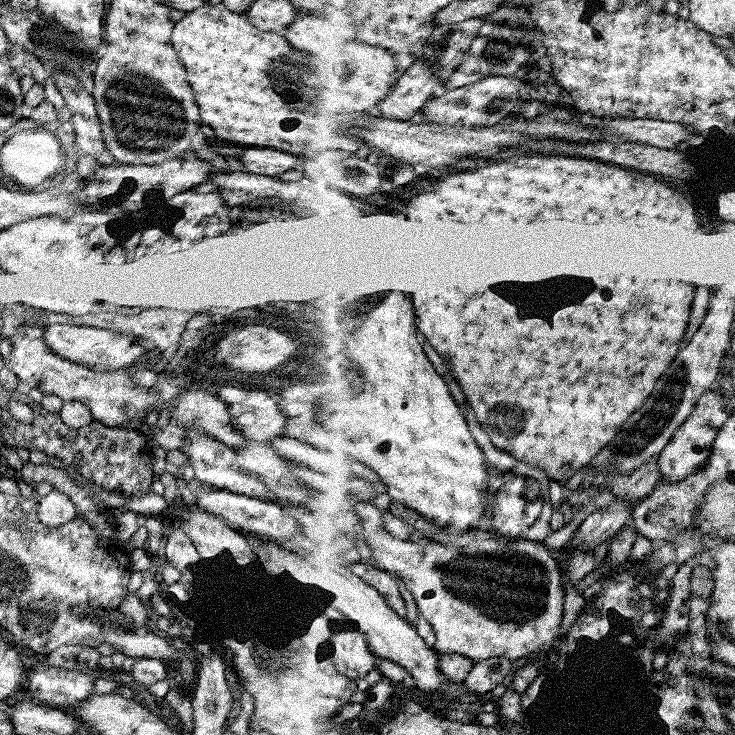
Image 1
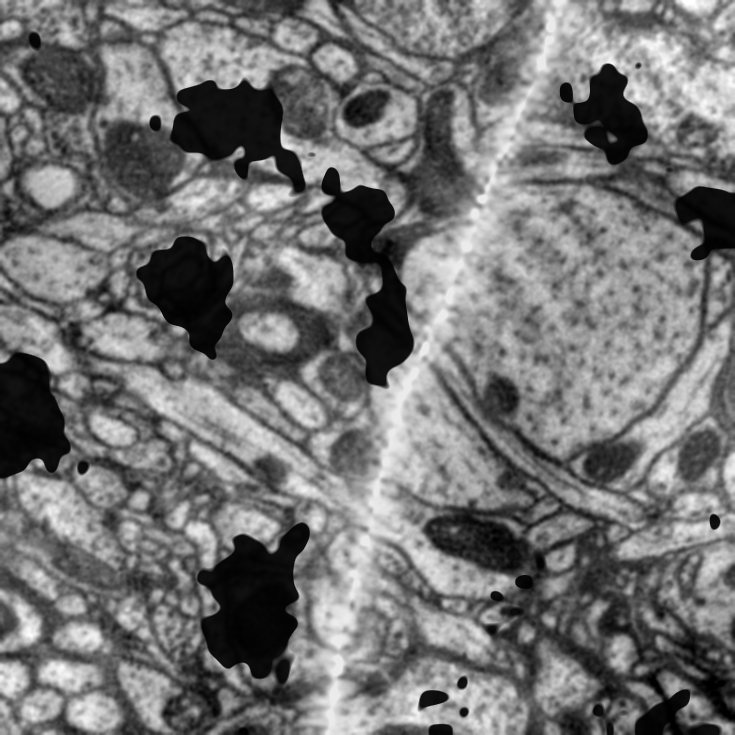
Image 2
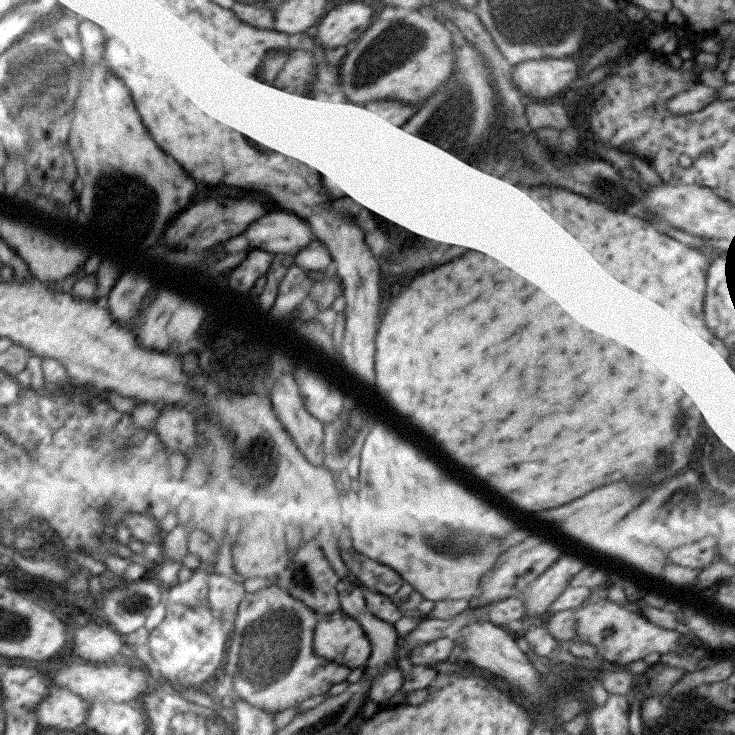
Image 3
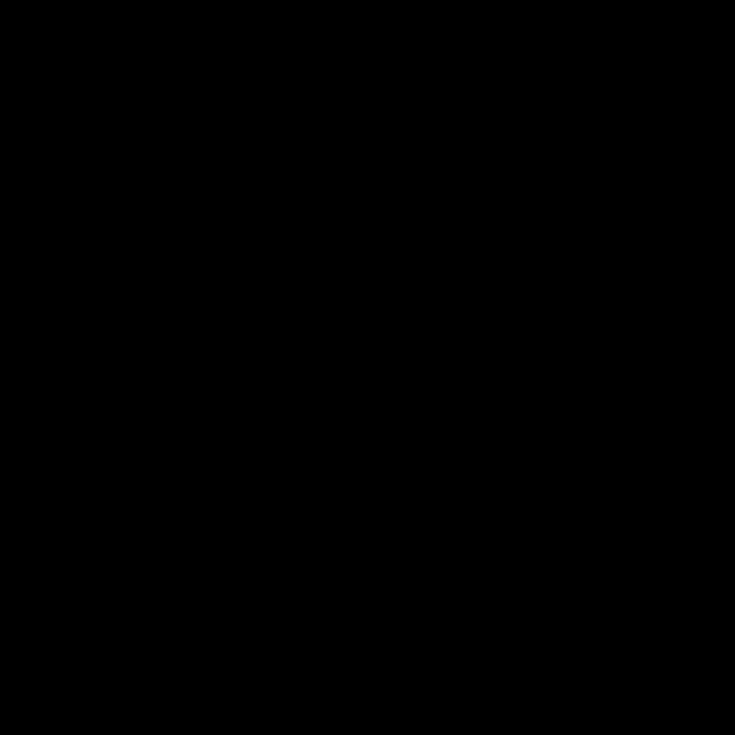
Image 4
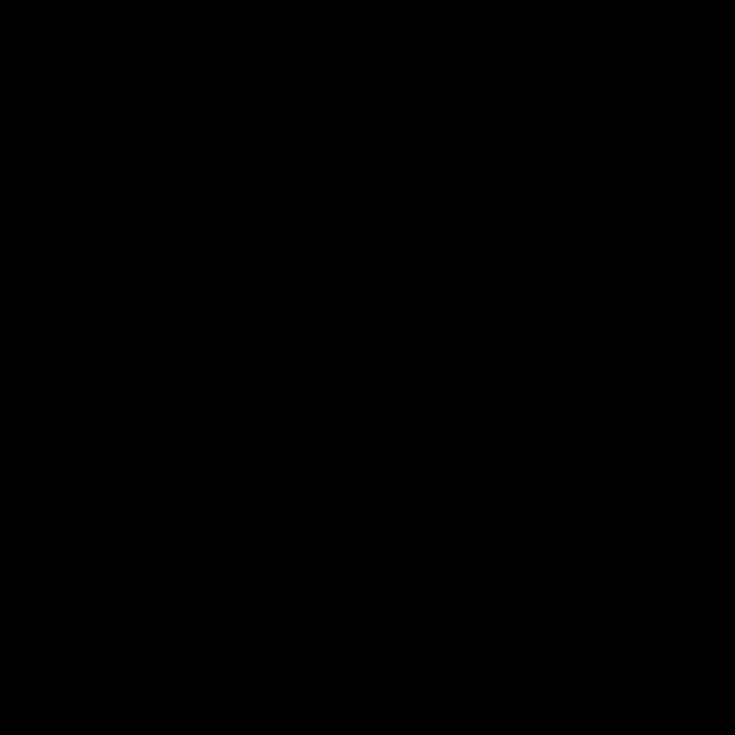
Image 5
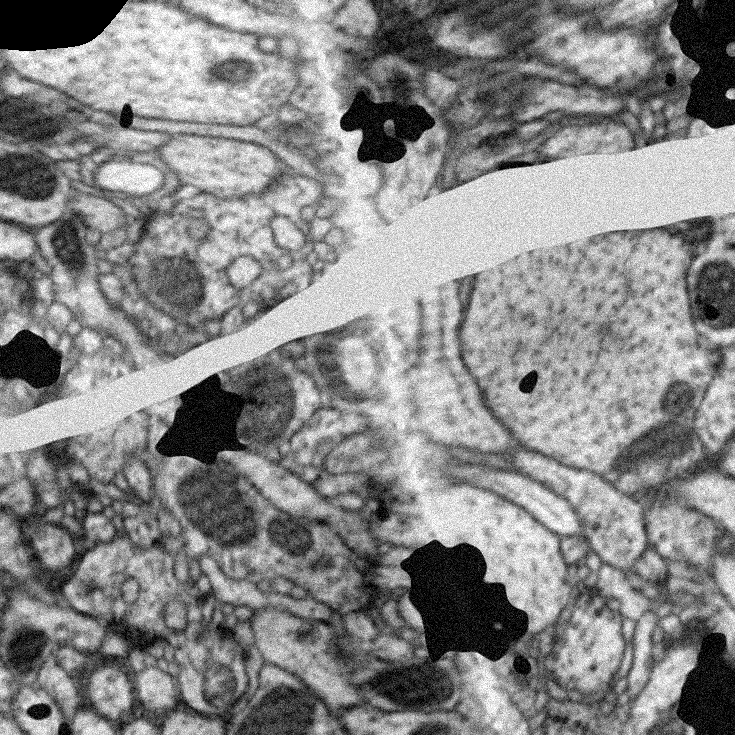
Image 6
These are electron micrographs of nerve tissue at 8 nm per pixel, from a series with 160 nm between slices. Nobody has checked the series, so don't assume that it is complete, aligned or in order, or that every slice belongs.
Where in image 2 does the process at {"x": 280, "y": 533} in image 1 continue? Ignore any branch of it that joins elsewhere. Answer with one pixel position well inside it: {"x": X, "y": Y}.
{"x": 221, "y": 466}

